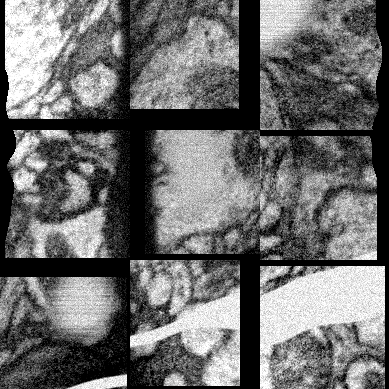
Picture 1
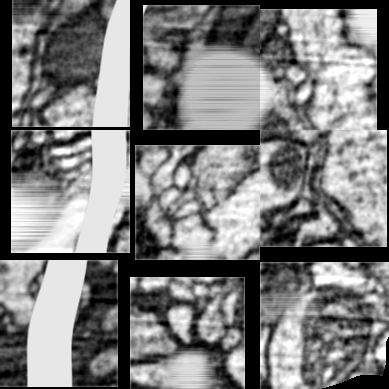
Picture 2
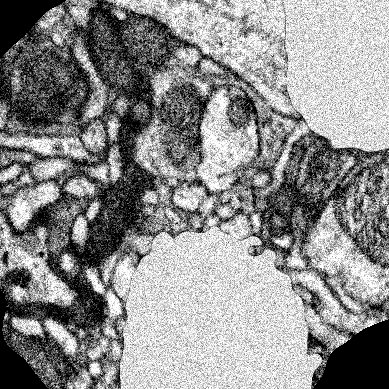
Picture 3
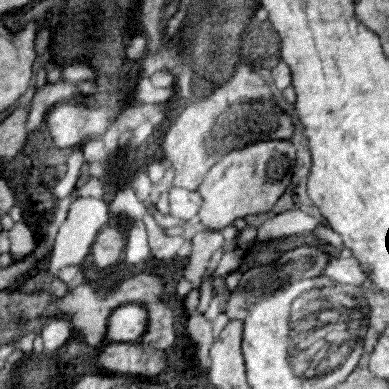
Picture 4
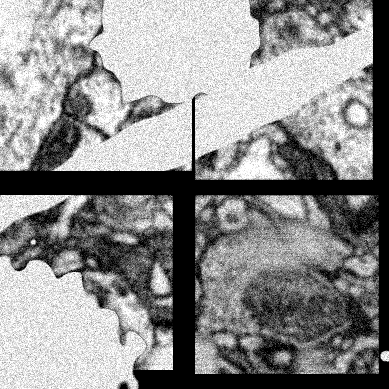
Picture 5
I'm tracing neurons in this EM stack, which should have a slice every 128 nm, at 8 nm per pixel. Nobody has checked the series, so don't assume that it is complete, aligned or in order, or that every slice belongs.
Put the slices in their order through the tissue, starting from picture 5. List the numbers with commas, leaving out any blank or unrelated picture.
5, 3, 4, 2, 1

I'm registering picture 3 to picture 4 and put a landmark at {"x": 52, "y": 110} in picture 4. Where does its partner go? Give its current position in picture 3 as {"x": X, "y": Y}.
{"x": 31, "y": 221}

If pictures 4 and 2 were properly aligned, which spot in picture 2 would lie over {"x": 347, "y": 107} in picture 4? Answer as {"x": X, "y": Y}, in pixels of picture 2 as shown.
{"x": 346, "y": 117}

